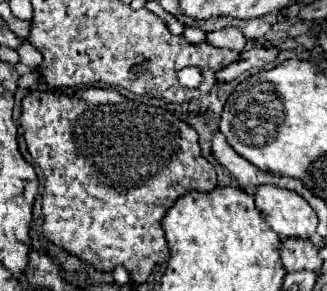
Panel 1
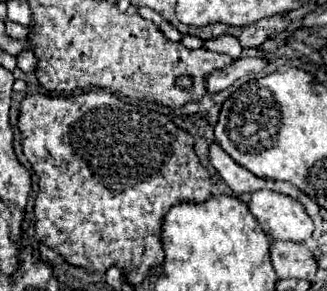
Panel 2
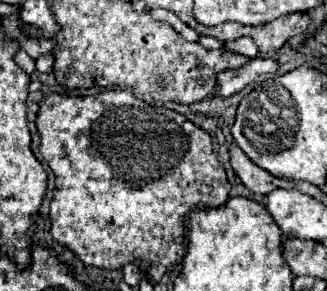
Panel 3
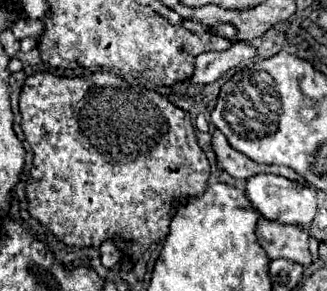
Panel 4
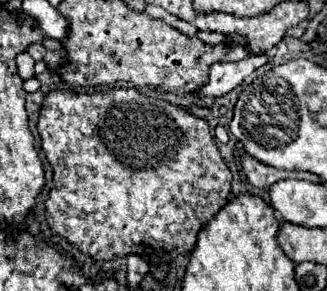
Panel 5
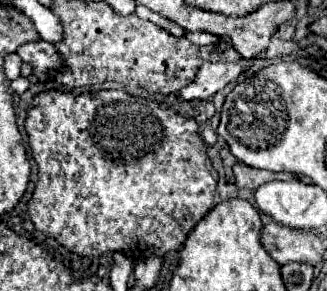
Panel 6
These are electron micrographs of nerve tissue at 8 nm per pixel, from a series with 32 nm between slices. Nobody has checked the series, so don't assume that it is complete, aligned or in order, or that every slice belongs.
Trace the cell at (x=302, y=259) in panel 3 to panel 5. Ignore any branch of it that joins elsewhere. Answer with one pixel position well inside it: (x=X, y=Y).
(x=300, y=244)

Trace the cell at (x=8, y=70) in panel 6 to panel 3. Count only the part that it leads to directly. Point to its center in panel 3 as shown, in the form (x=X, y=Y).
(x=22, y=60)

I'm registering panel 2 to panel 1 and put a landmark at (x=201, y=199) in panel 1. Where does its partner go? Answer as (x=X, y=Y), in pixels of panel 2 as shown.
(x=195, y=205)

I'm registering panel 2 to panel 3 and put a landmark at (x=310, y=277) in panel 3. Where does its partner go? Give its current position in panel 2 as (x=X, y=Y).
(x=293, y=277)

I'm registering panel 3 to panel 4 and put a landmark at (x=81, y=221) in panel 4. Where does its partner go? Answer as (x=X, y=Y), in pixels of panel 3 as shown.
(x=103, y=241)

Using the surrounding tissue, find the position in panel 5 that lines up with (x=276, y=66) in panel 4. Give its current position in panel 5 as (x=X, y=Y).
(x=292, y=72)

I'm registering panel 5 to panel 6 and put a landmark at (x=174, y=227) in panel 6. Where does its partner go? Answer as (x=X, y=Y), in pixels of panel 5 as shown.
(x=188, y=226)

